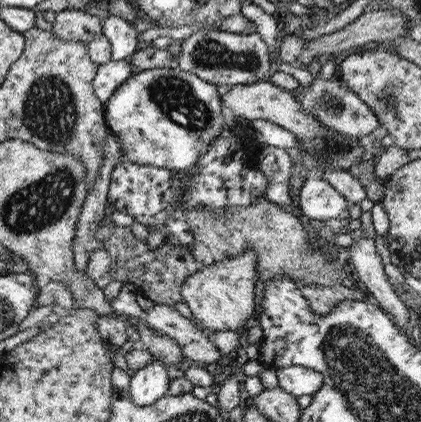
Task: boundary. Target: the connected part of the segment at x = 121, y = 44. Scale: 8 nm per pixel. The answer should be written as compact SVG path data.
M109 16L102 24L101 33L110 43L110 61L119 61L130 56L136 48L138 32L119 16Z

